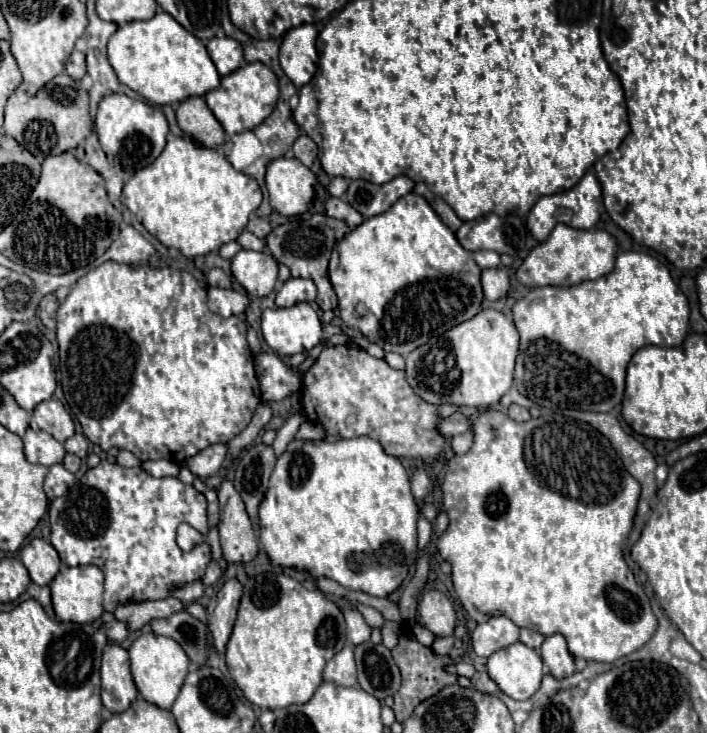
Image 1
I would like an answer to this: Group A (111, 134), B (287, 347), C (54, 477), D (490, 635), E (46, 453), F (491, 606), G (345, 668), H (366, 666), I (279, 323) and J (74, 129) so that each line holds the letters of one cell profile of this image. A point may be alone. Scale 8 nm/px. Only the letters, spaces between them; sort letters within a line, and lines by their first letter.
A
B I
C
D
E
F
G
H
J

